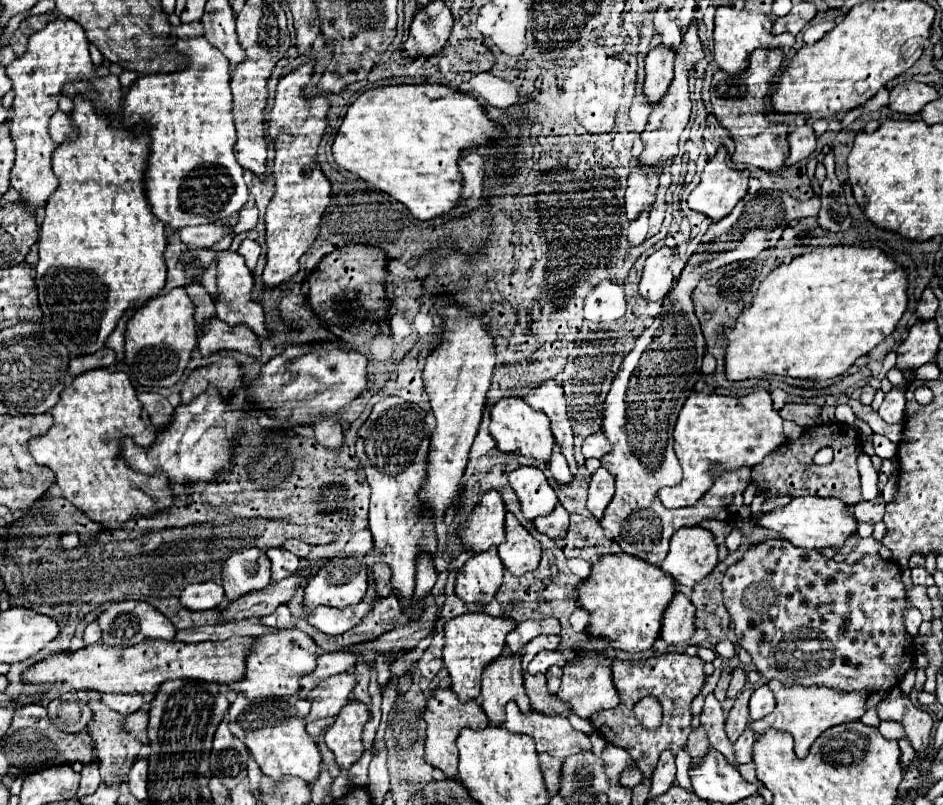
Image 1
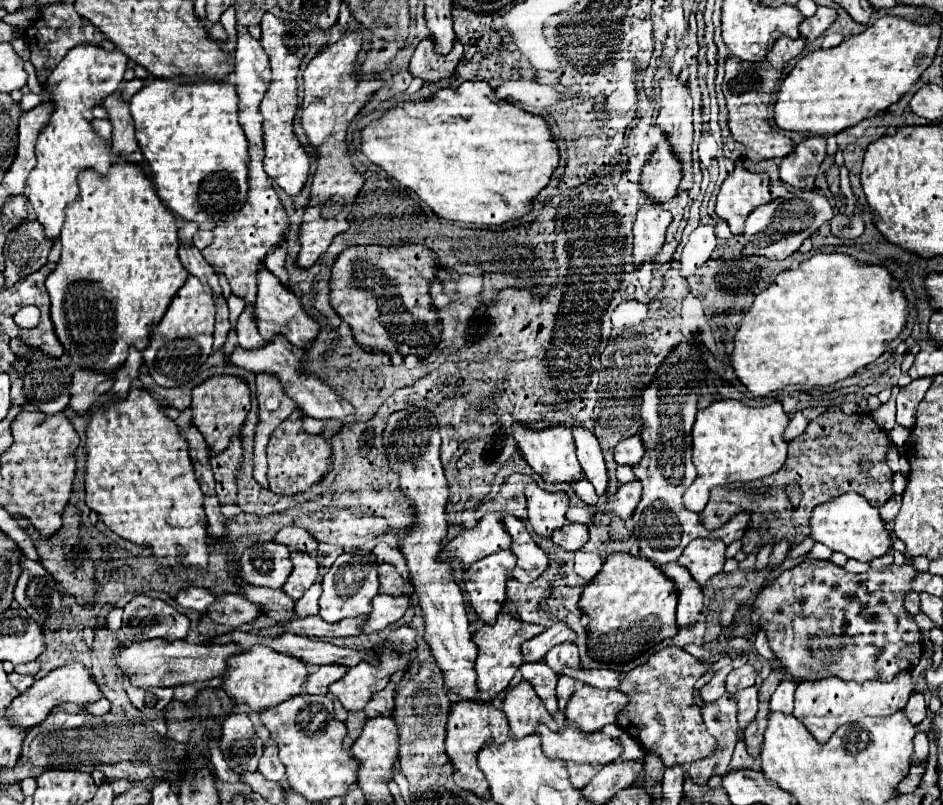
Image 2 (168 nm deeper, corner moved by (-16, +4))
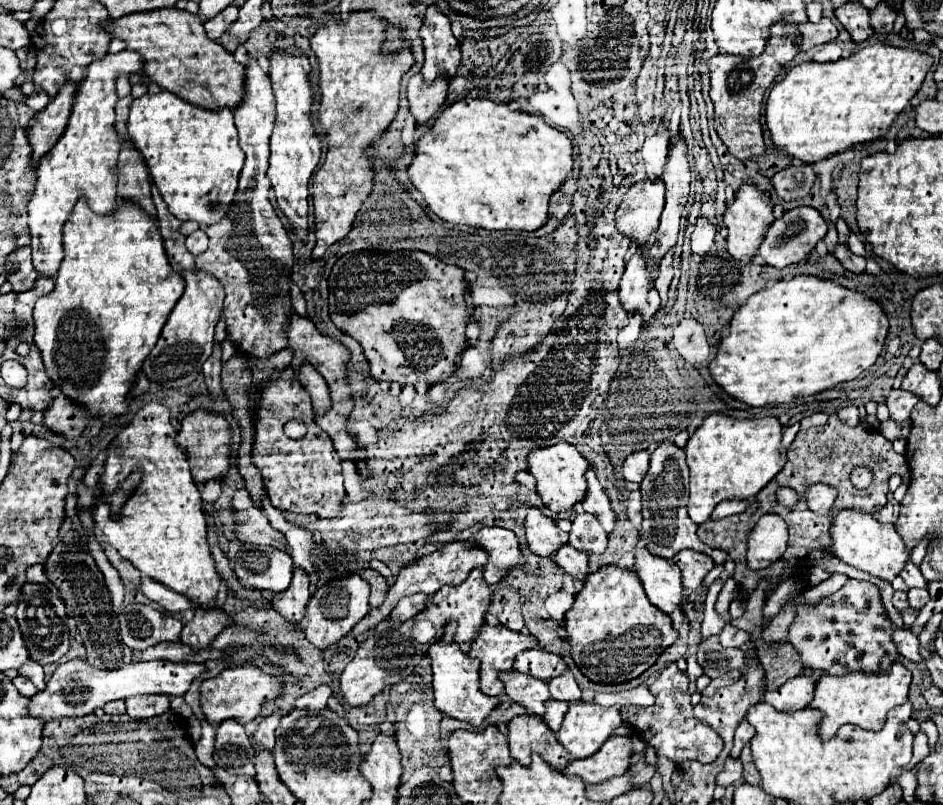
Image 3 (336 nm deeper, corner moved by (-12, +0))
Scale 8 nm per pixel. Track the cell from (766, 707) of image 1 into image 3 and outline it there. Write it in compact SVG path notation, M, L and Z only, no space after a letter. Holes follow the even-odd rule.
M802 673L790 681L786 681L776 691L768 691L764 695L764 701L770 703L772 707L776 707L778 711L794 713L802 707L808 707L808 701L812 701L812 697L814 697L814 687L816 687L816 679L808 673Z

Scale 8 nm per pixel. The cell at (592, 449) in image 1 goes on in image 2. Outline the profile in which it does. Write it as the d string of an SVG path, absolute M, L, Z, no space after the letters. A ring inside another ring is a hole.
M632 435L628 439L622 439L614 447L614 461L620 465L636 465L644 455L644 447L638 435Z

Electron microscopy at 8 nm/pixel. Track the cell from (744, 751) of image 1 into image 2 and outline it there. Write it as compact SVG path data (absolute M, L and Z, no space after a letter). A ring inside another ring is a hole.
M738 739L736 751L734 751L732 761L730 761L730 771L734 771L734 769L754 769L754 765L756 765L756 757L752 757L748 753L744 739Z

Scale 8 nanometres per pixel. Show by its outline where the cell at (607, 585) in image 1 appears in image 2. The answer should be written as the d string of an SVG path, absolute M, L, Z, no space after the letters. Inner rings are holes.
M612 553L600 573L584 587L580 609L590 615L588 651L598 661L632 661L666 637L678 633L676 625L676 585L644 557Z

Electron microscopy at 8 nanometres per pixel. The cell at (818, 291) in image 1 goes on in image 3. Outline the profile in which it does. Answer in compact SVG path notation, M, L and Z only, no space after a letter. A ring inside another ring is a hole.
M800 275L754 293L734 313L730 333L722 337L716 359L708 365L708 369L718 387L748 407L792 403L798 397L810 397L832 389L838 383L856 379L878 359L886 333L888 319L876 301L868 301L858 291L844 289L834 281Z

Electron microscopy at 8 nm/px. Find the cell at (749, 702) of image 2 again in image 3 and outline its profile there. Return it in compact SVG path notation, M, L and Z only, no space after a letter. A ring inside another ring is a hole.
M742 721L742 723L738 725L738 729L736 729L736 735L734 735L734 747L732 747L732 753L730 753L730 757L738 759L738 757L740 757L740 751L742 751L742 747L744 747L746 743L750 743L752 735L754 735L754 729L752 729L752 725L750 725L748 721Z

